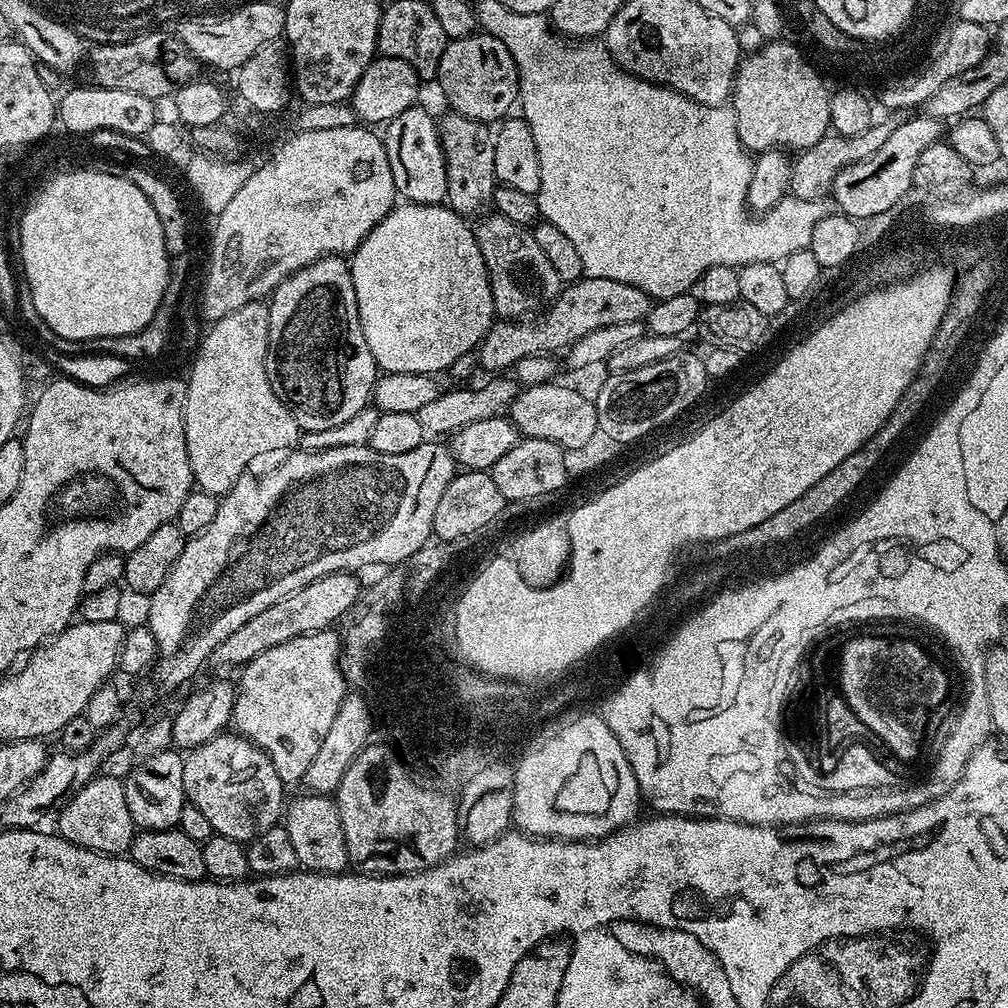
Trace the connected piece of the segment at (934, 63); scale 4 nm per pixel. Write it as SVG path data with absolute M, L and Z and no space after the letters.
M959 18L949 28L944 28L936 36L936 41L932 44L932 57L928 60L924 72L917 76L905 75L897 84L892 84L889 88L884 88L880 92L880 104L884 108L893 108L900 112L903 108L916 108L927 105L928 100L946 82L950 82L955 76L963 76L972 68L977 68L983 62L985 56L990 51L990 32L987 27L978 22L966 22Z

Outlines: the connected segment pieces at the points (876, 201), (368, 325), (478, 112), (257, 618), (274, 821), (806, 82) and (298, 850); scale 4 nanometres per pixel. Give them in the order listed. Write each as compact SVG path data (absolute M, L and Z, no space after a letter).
M927 114L916 116L896 129L893 127L886 142L882 142L882 146L878 146L870 158L854 162L840 171L830 193L831 199L836 201L837 209L857 222L868 222L874 214L892 212L895 204L899 205L911 190L914 168L918 166L922 150L941 139L940 128L941 121Z
M400 202L382 218L372 230L366 234L364 241L350 256L352 281L358 302L358 318L362 322L362 334L366 334L366 346L370 346L370 354L374 354L374 362L381 373L409 372L410 374L440 374L454 361L462 358L462 354L472 352L483 340L488 329L494 323L490 282L486 274L486 266L482 262L482 254L478 250L475 231L469 221L444 204L409 204Z
M477 30L466 38L449 40L436 75L451 111L487 125L505 119L513 111L520 94L520 75L510 50L483 30Z
M331 572L298 590L294 594L286 594L286 598L278 598L274 606L266 606L262 614L254 614L250 622L242 622L226 642L222 642L208 655L208 664L216 668L236 668L248 664L258 654L270 650L274 646L282 646L282 642L290 642L290 638L305 636L311 632L327 632L337 622L344 619L345 614L355 606L357 597L362 592L362 585L350 572Z
M239 734L228 735L218 735L184 756L184 795L215 835L247 842L277 827L286 808L286 785L274 770L274 762L259 746Z
M772 38L756 52L747 53L736 68L736 77L732 83L730 107L736 125L738 138L749 153L759 154L779 148L781 150L803 150L814 146L823 136L829 135L830 122L830 88L824 85L816 68L785 38Z
M303 794L287 805L282 816L282 827L290 834L294 845L296 863L310 872L339 874L349 867L346 838L342 834L342 822L336 809L335 799L328 794Z

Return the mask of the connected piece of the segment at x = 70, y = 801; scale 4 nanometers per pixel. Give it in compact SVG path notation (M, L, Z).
M118 775L93 776L86 786L76 789L68 796L66 803L59 809L55 831L64 840L74 842L83 848L95 852L104 852L107 856L119 856L132 847L132 838L138 829L130 818L130 806L126 806L124 781Z

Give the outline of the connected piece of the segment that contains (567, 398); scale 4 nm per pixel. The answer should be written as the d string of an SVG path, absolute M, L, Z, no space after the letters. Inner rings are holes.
M551 380L523 387L509 404L508 418L523 437L546 438L565 450L581 449L599 431L595 401L570 386L556 383Z

